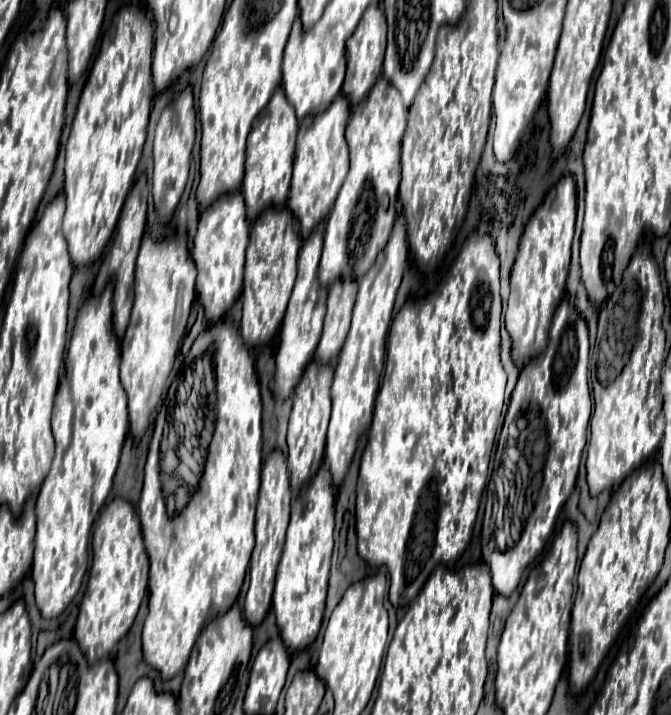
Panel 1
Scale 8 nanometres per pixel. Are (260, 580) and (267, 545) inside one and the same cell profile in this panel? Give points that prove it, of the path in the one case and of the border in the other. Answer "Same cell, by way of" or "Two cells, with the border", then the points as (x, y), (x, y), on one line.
Same cell, by way of (259, 579)

